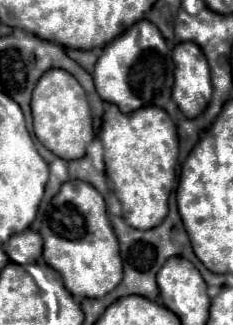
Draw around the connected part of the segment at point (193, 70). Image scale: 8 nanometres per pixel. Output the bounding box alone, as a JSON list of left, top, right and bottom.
[173,43,213,119]

